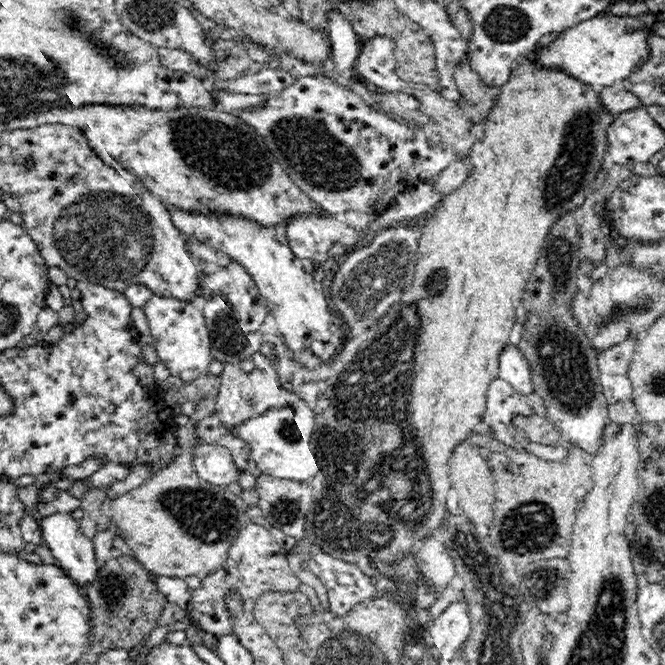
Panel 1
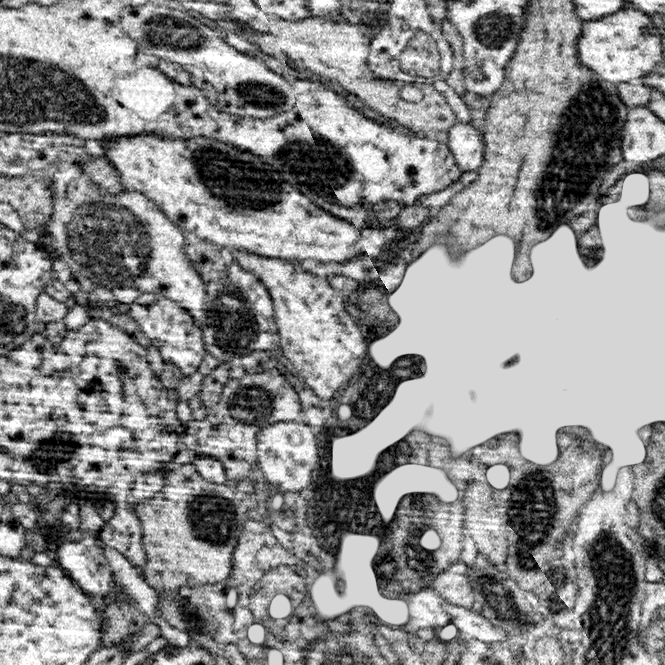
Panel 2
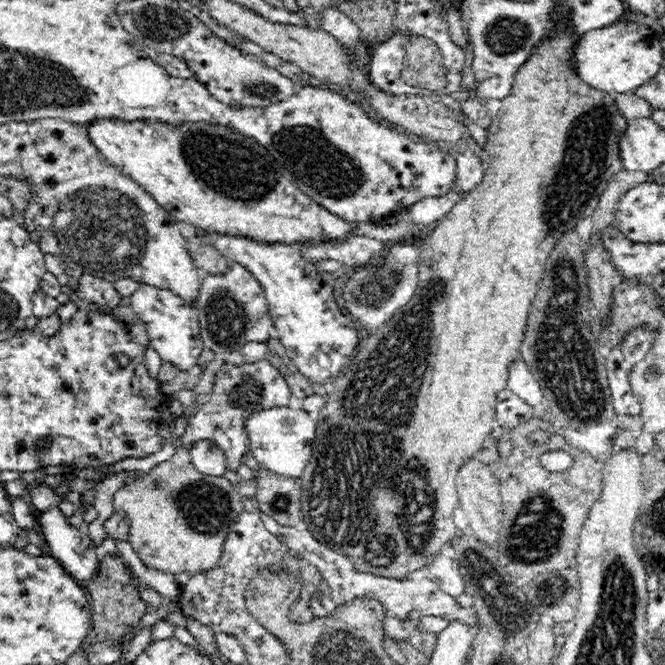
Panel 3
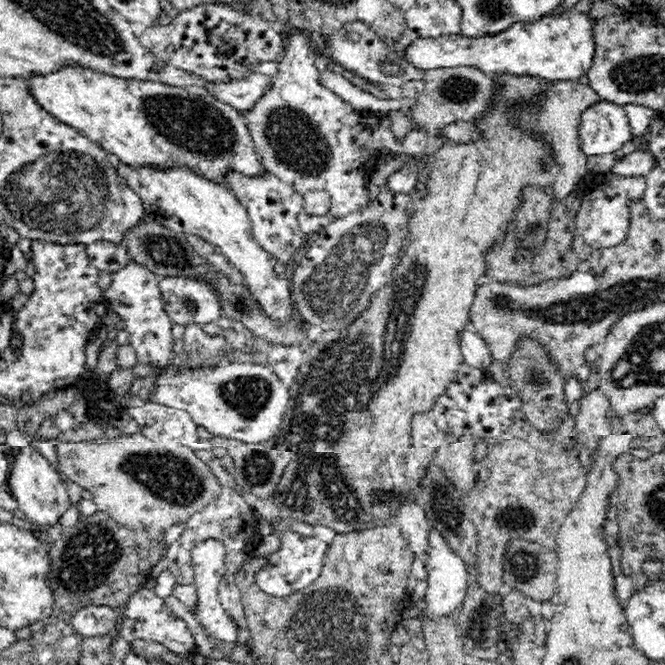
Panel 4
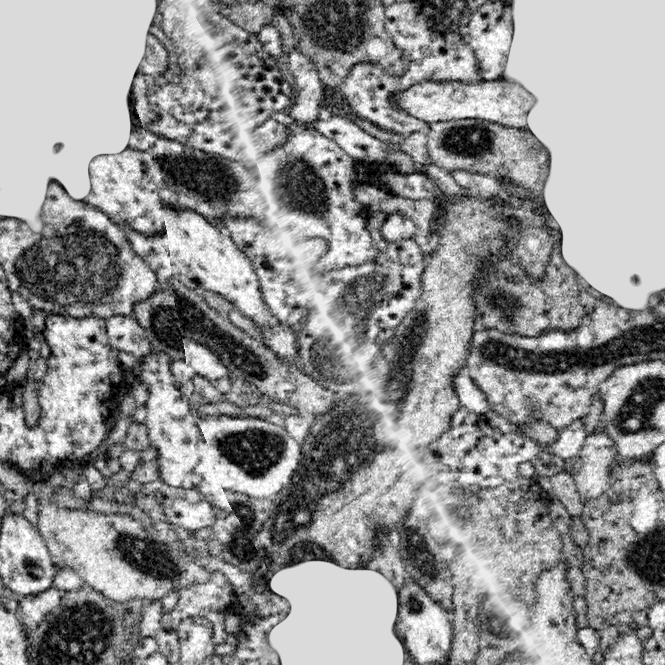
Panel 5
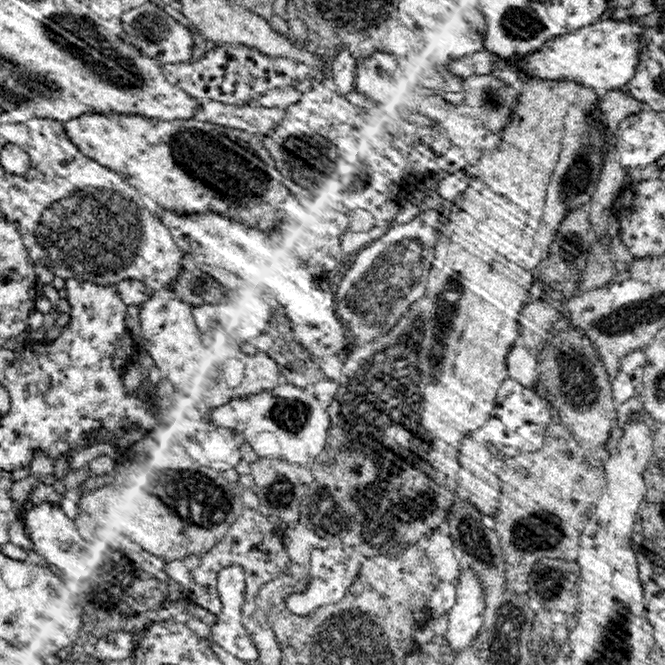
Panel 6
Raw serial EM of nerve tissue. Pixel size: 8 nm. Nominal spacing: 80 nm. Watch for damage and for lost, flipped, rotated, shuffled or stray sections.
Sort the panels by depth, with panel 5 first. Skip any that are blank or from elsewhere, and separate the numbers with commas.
5, 4, 6, 1, 3, 2

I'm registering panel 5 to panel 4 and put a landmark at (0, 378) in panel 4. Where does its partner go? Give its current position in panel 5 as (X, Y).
(14, 454)

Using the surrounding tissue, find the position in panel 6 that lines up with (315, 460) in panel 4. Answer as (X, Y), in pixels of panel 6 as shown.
(336, 478)

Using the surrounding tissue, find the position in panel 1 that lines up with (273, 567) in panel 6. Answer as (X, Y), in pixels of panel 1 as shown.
(274, 583)

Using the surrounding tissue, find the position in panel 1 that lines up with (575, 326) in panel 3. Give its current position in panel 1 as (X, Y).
(569, 317)

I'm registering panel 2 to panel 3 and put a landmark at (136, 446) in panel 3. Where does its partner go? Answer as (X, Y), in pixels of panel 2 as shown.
(141, 455)

